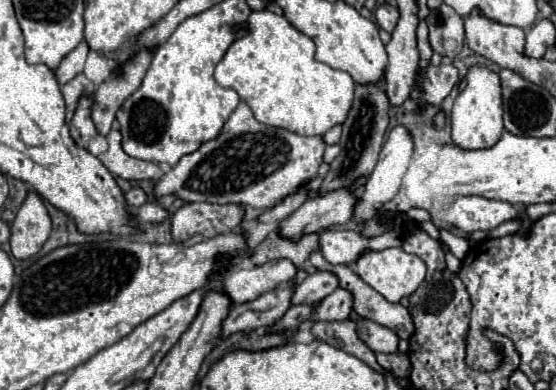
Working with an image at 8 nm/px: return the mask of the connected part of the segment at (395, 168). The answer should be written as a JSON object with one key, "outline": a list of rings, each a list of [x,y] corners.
{"outline":[[[402,126],[392,128],[388,140],[386,140],[384,146],[382,146],[378,164],[376,164],[374,172],[370,174],[370,178],[368,178],[368,182],[366,182],[366,188],[364,188],[362,196],[360,196],[360,200],[356,202],[356,214],[354,214],[356,220],[360,220],[360,222],[372,220],[372,218],[378,214],[378,210],[380,210],[388,200],[392,200],[392,198],[396,196],[396,192],[398,192],[398,188],[400,188],[400,182],[402,182],[402,176],[406,174],[412,148],[414,148],[414,144],[412,144],[410,134],[408,134]]]}

